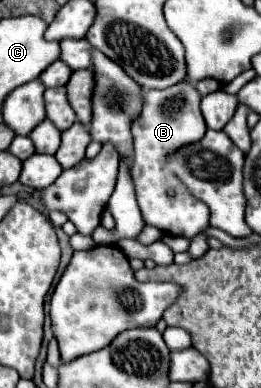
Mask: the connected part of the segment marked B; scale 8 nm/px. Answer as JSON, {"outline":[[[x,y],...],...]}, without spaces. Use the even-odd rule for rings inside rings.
{"outline":[[[182,81],[174,87],[162,91],[148,91],[144,95],[144,107],[136,121],[132,123],[134,135],[134,165],[132,165],[132,179],[136,185],[138,205],[142,217],[148,225],[154,225],[172,237],[196,237],[200,231],[210,227],[210,209],[206,203],[192,197],[186,185],[168,171],[166,163],[172,153],[188,143],[196,143],[208,131],[204,117],[200,113],[200,93],[190,81]],[[168,189],[174,189],[176,195],[168,197]]]}

